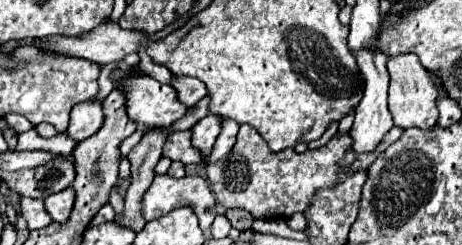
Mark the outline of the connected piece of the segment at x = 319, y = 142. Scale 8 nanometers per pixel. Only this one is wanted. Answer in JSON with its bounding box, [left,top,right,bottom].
[308,122,338,149]

